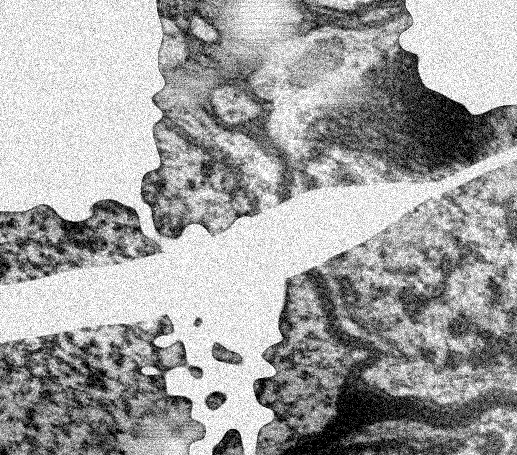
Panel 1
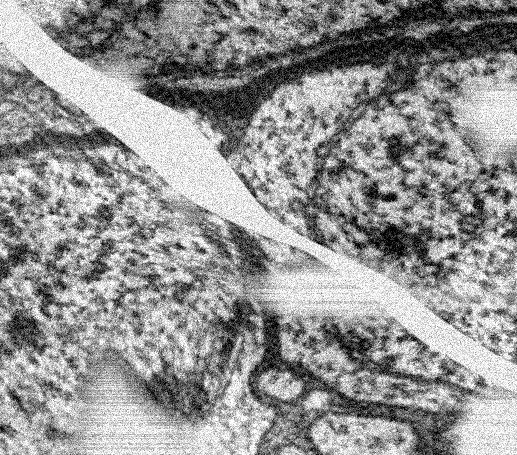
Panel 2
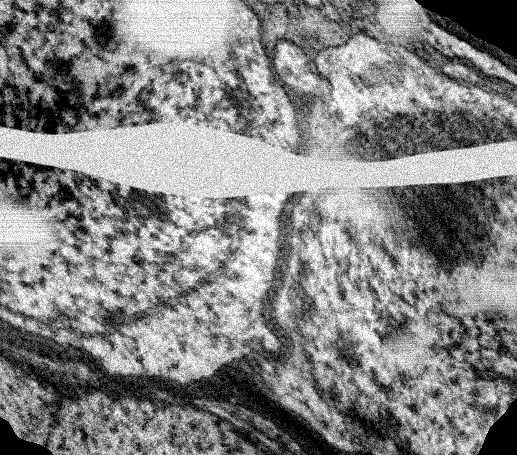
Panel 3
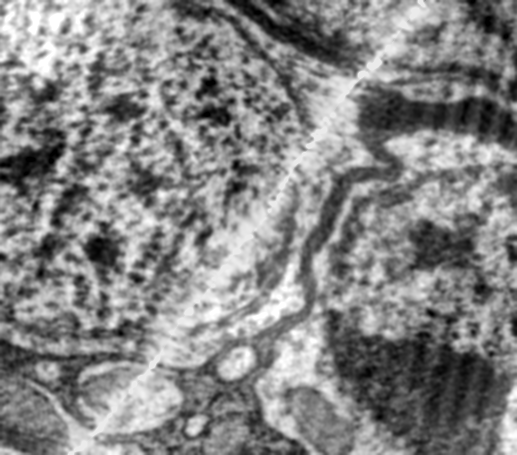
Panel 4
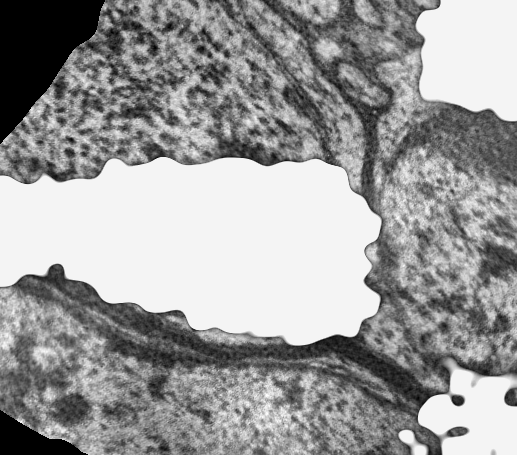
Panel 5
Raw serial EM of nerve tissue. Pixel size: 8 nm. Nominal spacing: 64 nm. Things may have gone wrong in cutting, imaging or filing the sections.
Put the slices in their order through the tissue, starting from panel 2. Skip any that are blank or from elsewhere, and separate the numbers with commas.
2, 5, 3, 1, 4

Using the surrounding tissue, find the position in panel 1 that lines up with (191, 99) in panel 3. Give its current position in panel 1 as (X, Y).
(178, 194)

